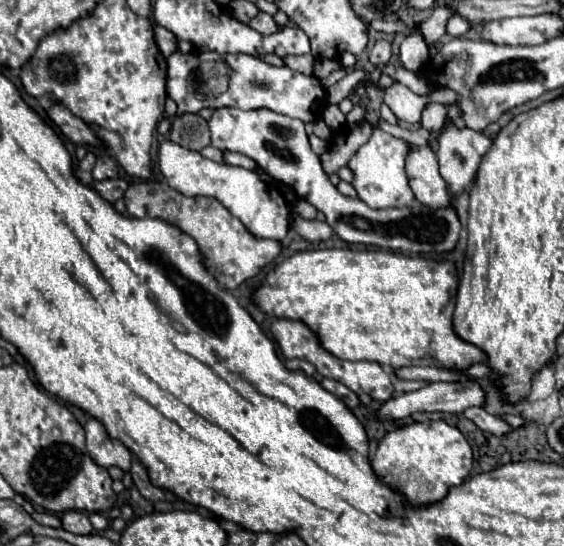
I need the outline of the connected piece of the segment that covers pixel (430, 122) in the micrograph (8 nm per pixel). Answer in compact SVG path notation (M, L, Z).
M428 103L422 111L422 127L428 131L440 131L446 119L446 107L442 103Z

